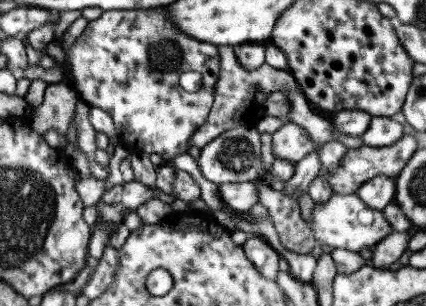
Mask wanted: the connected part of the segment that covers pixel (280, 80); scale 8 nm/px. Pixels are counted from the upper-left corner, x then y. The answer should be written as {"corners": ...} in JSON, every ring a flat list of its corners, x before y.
{"corners":[[230,45,218,47,218,56,220,56,220,69,218,69,218,79,216,79,212,92,212,106,204,123,188,139,188,147,194,146,200,149,210,140,214,140,214,137,220,132,226,132,226,130,239,126,254,128,254,124,266,116,264,110,266,96,278,88,288,88,288,90,297,88,294,77,288,71,272,68,266,63,262,63,256,69,240,67]]}

